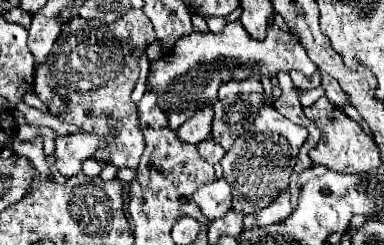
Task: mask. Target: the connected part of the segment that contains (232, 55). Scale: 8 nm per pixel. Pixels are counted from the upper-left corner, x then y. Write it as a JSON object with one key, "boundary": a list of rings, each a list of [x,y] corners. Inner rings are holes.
{"boundary":[[[239,20],[225,24],[221,32],[193,32],[179,38],[173,48],[151,62],[151,72],[147,76],[147,90],[159,96],[161,110],[169,116],[169,128],[177,130],[185,120],[189,120],[201,104],[217,98],[221,84],[243,78],[273,78],[279,72],[301,72],[307,78],[313,76],[317,66],[309,60],[297,34],[283,32],[277,24],[267,28],[265,40],[255,40],[243,28]]]}

